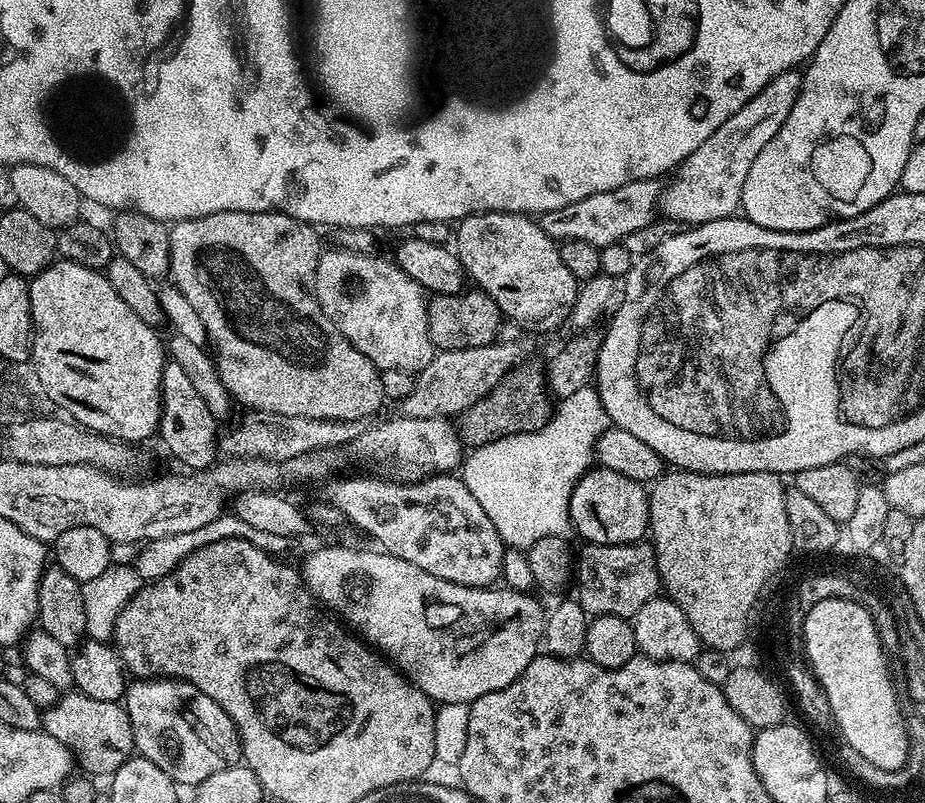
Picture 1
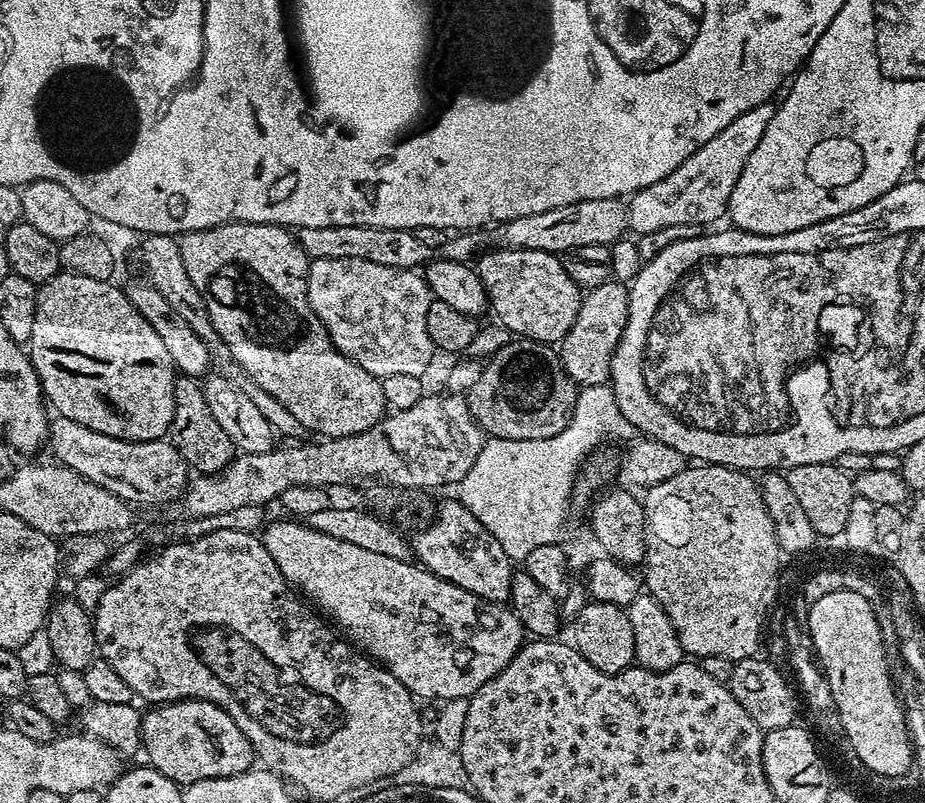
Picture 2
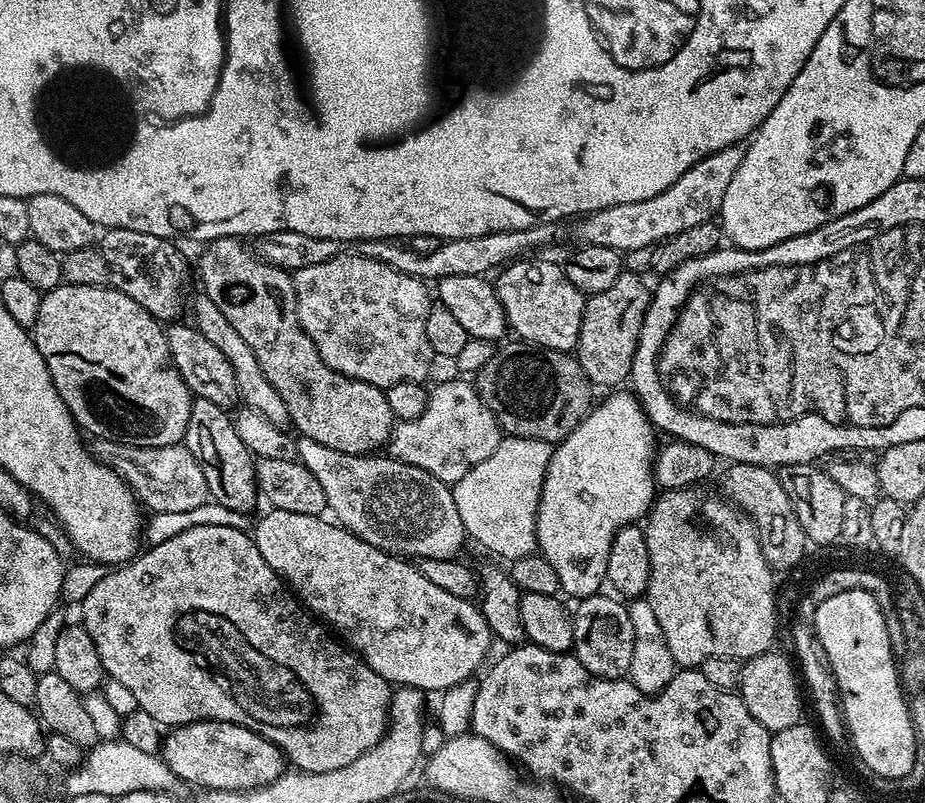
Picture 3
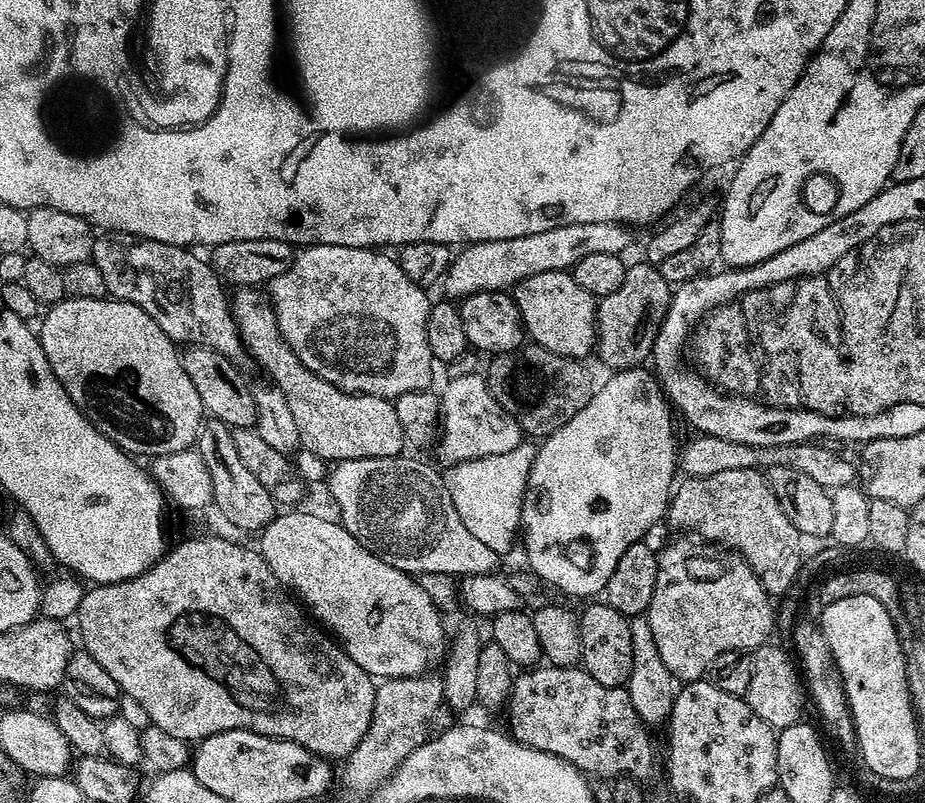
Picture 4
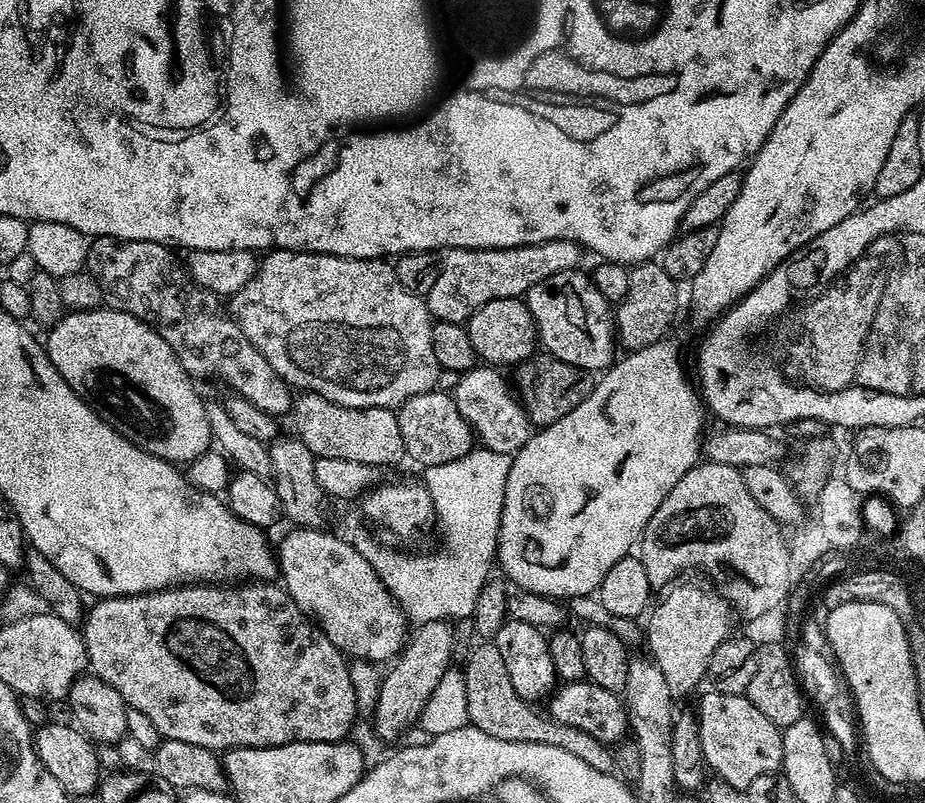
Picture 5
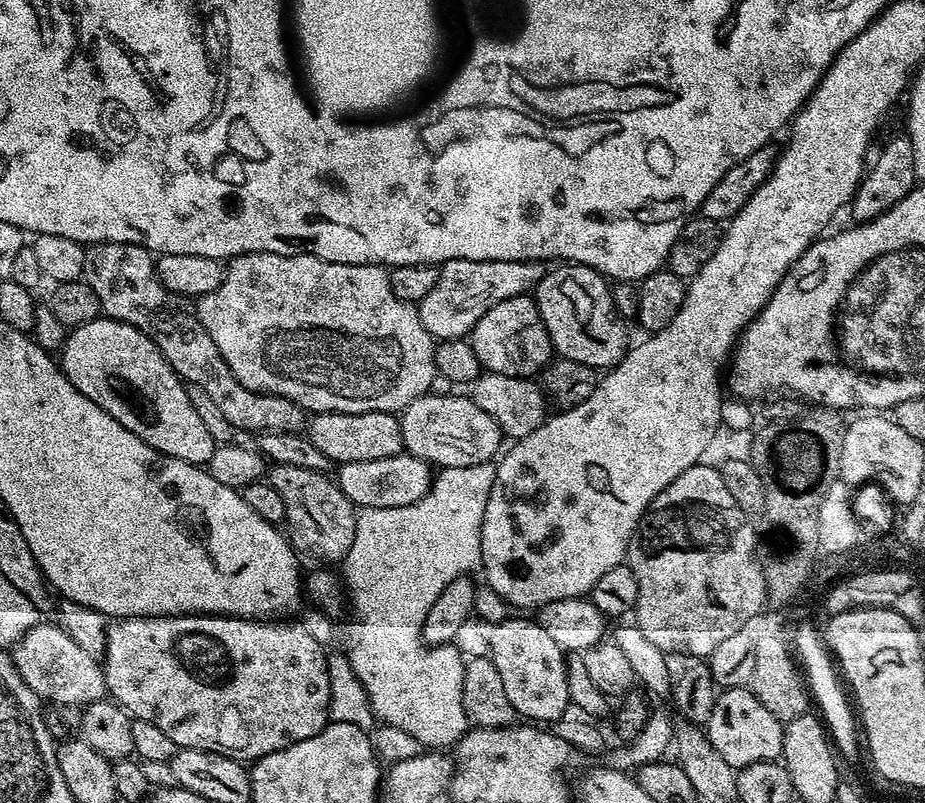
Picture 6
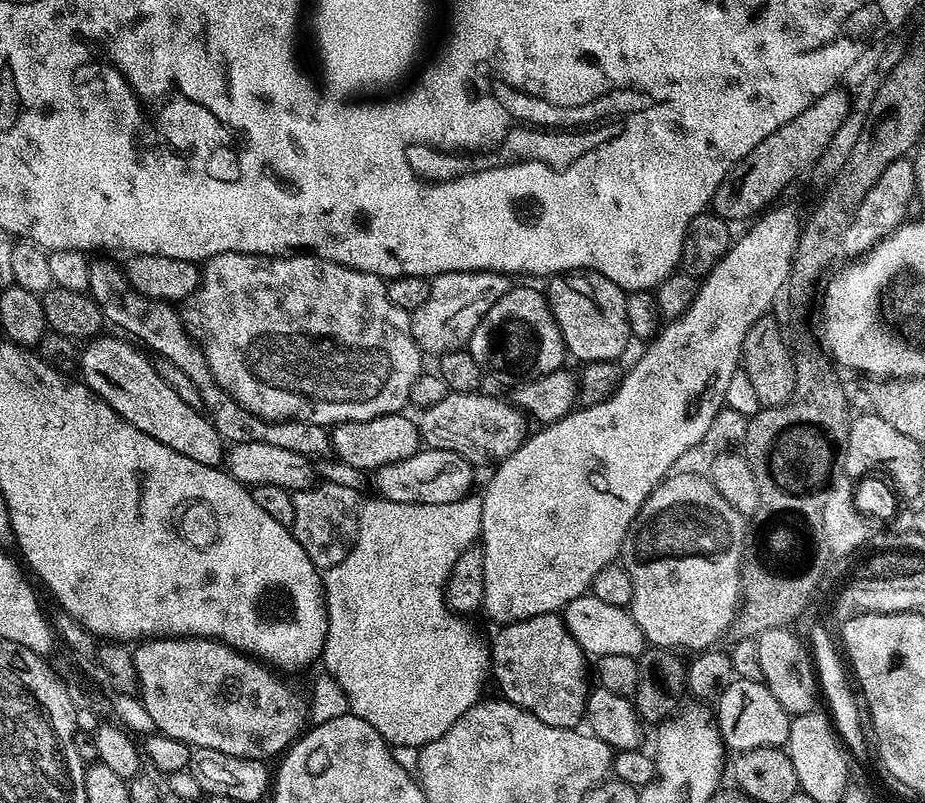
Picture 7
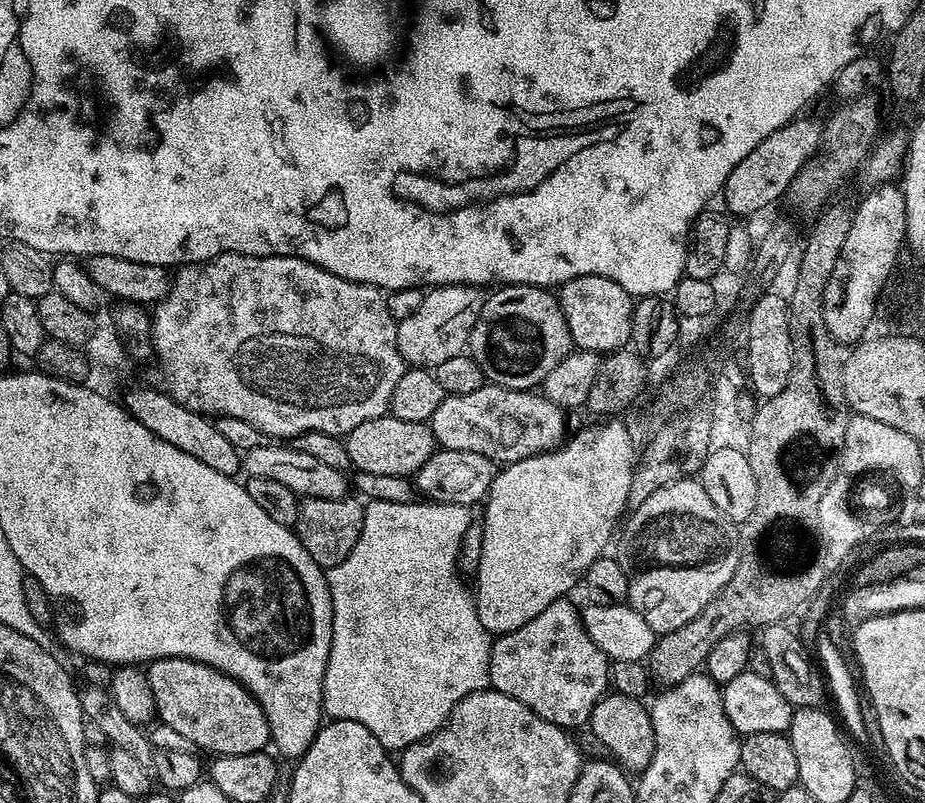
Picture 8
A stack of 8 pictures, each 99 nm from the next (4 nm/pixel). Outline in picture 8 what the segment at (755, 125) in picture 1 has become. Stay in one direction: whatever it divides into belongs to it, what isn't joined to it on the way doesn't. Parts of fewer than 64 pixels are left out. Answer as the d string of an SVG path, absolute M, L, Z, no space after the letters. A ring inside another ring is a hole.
M441 284L424 292L422 304L414 314L396 326L398 350L405 365L435 370L446 358L461 355L468 348L468 339L482 314L486 299L483 287L474 284Z

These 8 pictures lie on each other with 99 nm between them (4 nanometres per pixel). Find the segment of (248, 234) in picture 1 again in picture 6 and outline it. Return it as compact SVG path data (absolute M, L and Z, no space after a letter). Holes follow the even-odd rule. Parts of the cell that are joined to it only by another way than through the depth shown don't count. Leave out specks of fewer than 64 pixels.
M317 412L307 421L306 435L336 466L346 462L374 462L374 458L390 458L404 452L400 421L391 412Z

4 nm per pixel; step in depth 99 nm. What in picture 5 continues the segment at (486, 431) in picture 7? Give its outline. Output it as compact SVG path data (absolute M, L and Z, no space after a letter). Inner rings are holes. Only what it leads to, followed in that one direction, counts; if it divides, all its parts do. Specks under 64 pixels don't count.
M433 390L410 398L398 409L398 426L402 430L405 457L420 464L421 469L454 462L474 447L474 433L462 418L455 399L449 393Z

